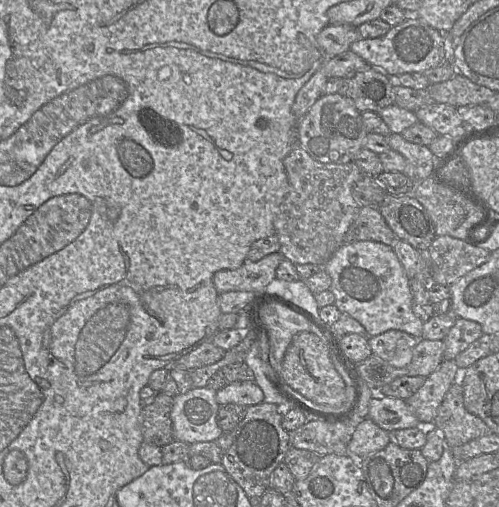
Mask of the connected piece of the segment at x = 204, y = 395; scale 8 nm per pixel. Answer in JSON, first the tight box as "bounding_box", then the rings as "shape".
{"bounding_box":[170,387,223,445],"shape":[[[209,387],[192,388],[173,397],[170,417],[175,440],[189,445],[216,441],[223,433],[217,424],[219,404],[216,391]]]}

